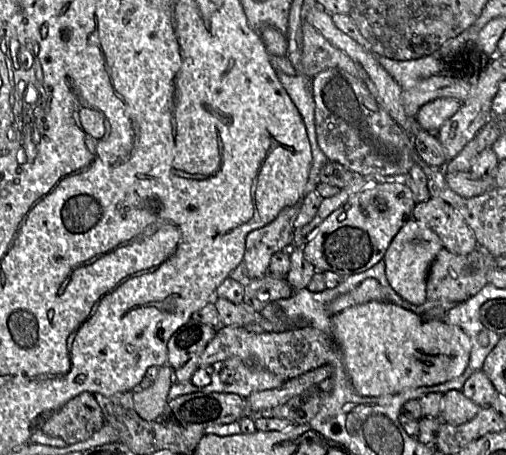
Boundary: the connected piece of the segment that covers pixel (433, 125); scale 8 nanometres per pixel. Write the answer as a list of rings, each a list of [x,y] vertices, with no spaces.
[[[437,98],[424,104],[417,113],[417,121],[421,129],[431,133],[439,131],[443,123],[453,116],[462,106],[455,98]]]

